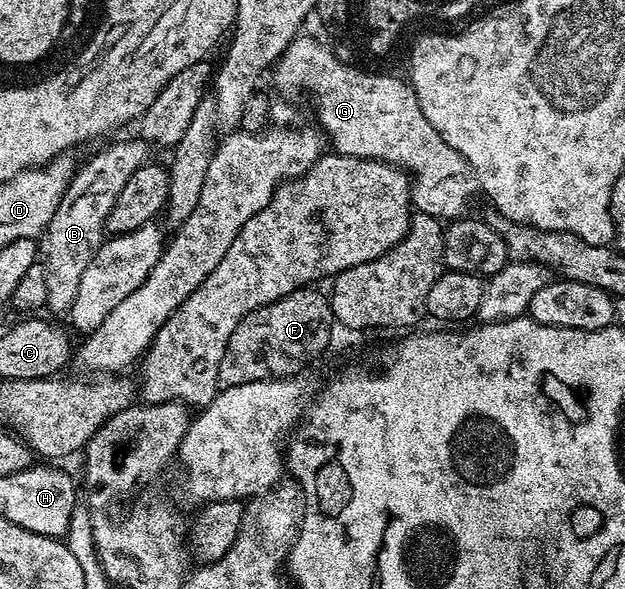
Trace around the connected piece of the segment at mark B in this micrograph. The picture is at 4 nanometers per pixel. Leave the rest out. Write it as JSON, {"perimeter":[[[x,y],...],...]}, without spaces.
{"perimeter":[[[143,141],[116,142],[100,150],[84,167],[77,169],[66,188],[42,238],[42,265],[46,272],[47,313],[71,315],[72,305],[78,297],[78,283],[82,272],[94,260],[98,248],[106,241],[108,217],[122,193],[122,187],[140,166],[149,161],[149,147]]]}

